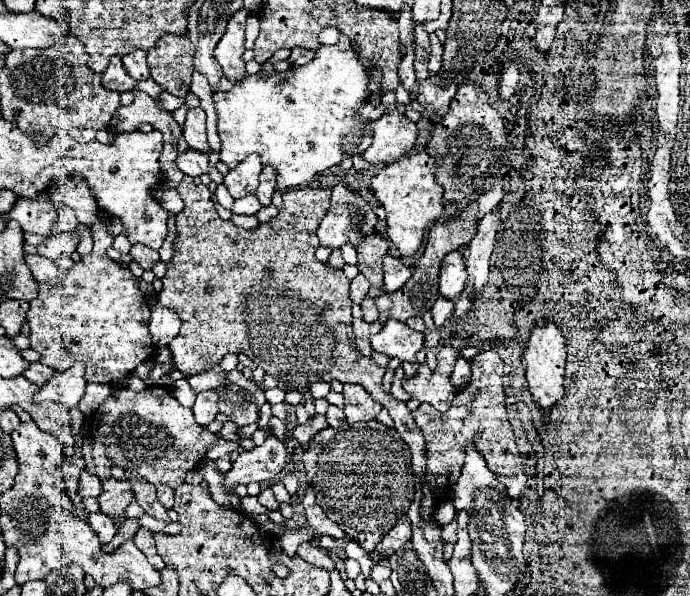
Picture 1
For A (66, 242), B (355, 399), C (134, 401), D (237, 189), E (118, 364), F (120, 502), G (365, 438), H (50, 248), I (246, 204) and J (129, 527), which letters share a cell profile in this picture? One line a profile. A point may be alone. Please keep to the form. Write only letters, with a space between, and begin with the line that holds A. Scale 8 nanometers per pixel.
A H
B
C
D
E
F
G
I
J

